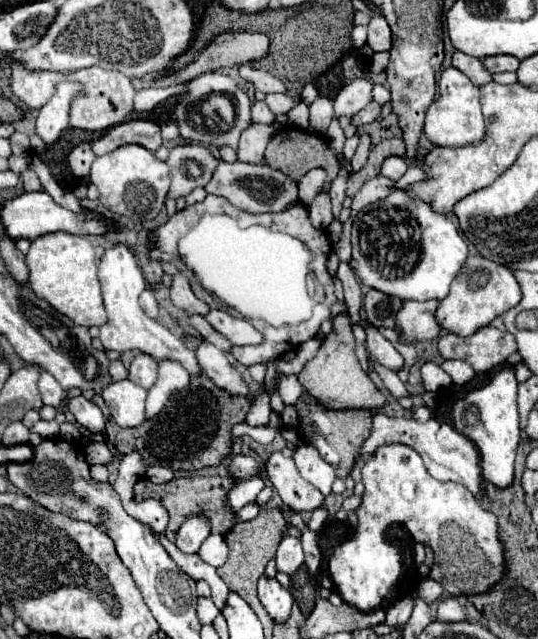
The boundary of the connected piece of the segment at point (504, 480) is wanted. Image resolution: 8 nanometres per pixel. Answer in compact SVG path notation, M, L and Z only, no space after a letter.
M502 368L492 382L486 386L472 390L462 400L454 404L454 428L468 436L480 450L480 466L482 476L498 488L506 488L514 480L514 458L520 442L520 426L518 426L518 382L512 368Z

